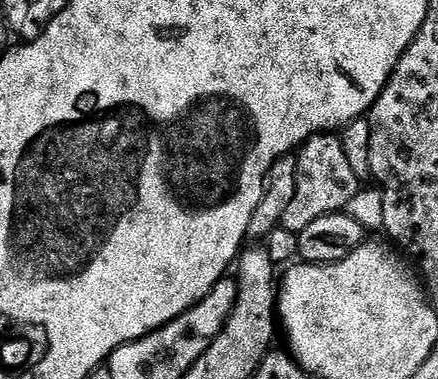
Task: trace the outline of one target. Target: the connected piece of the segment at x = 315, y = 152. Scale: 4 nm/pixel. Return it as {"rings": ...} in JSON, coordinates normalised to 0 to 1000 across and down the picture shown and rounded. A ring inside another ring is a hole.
{"rings":[[[772,356],[708,359],[680,393],[678,409],[678,504],[669,509],[669,533],[651,544],[642,599],[683,615],[696,607],[696,596],[724,586],[724,575],[792,559],[811,533],[811,515],[824,504],[824,478],[806,459],[804,435]]]}

